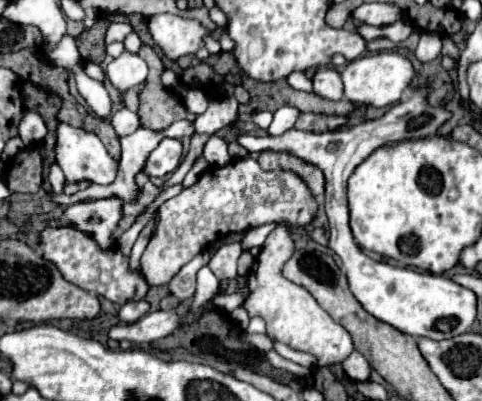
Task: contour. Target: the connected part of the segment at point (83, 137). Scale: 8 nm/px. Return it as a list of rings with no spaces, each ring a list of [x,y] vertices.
[[[60,123],[58,131],[56,131],[56,137],[58,137],[58,141],[56,141],[56,163],[64,171],[68,183],[80,181],[80,179],[90,179],[90,181],[100,183],[100,185],[114,183],[118,161],[114,161],[110,157],[110,153],[106,151],[104,143],[100,141],[100,137],[96,133],[76,129],[76,127],[70,127],[66,123]]]

